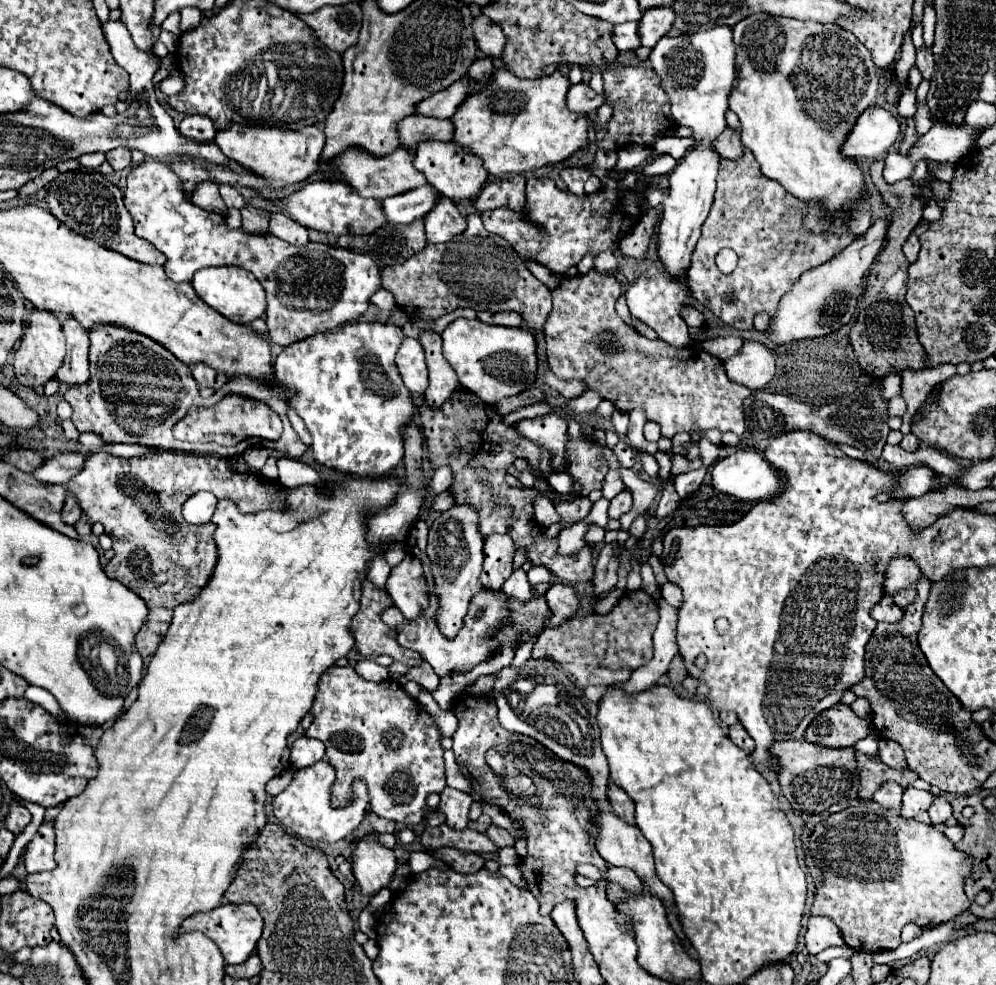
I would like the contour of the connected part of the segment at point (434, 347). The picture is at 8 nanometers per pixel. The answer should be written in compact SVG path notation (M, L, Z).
M421 332L419 340L427 350L427 368L429 368L429 388L425 392L425 402L429 408L437 410L445 400L453 396L453 392L461 386L457 374L445 362L441 354L441 336L433 332Z

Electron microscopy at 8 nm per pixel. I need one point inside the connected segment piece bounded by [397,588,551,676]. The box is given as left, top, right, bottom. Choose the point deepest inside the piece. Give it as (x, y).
(494, 620)

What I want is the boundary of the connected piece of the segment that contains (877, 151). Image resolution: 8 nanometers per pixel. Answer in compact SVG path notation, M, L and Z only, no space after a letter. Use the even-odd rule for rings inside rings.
M871 106L867 108L849 140L845 142L845 152L849 158L881 158L883 152L889 152L889 148L899 140L903 128L895 114L891 114L887 108Z

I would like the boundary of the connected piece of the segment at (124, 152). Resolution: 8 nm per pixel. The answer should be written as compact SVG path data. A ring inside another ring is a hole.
M115 148L107 152L107 162L113 166L113 170L123 170L131 166L131 150L129 148Z

